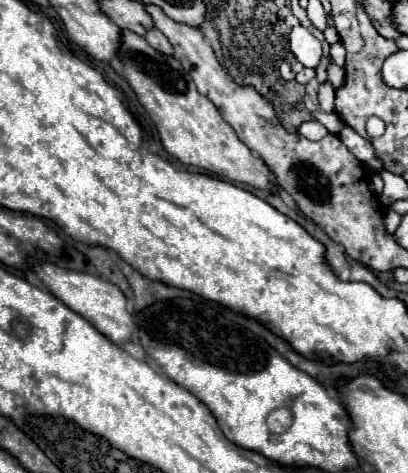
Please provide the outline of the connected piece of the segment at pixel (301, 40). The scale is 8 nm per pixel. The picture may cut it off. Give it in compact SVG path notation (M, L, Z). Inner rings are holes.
M296 25L290 33L290 51L298 57L304 67L316 67L322 59L320 41L310 35L302 25Z

